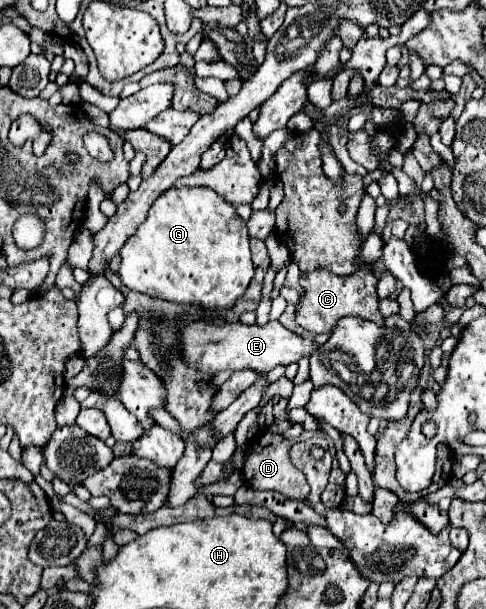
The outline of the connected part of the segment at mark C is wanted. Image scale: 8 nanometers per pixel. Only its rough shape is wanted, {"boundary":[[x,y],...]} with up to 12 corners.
{"boundary":[[361,268],[301,274],[295,320],[315,334],[343,316],[383,324],[377,278]]}

